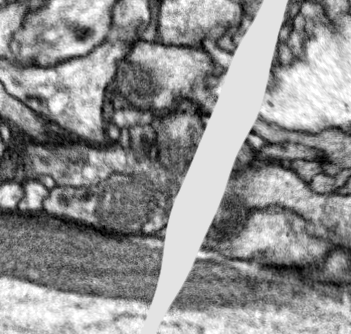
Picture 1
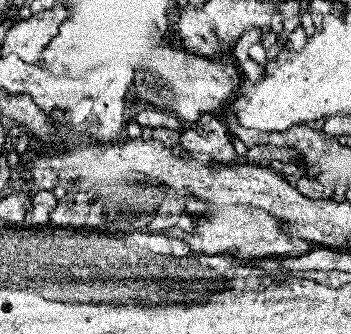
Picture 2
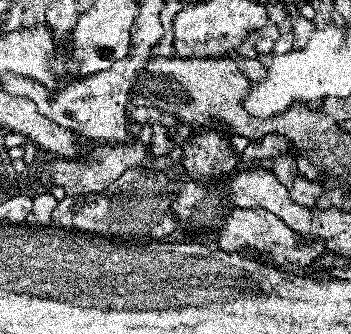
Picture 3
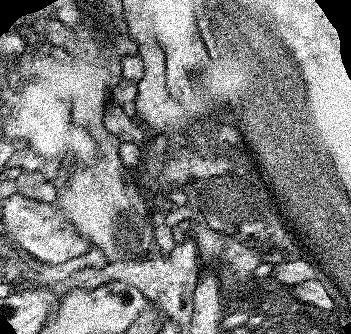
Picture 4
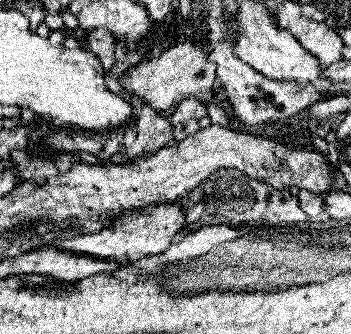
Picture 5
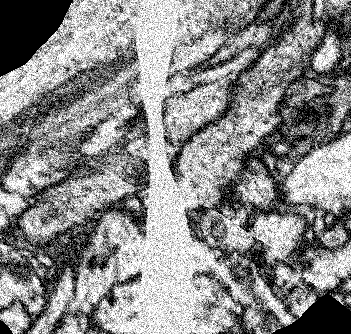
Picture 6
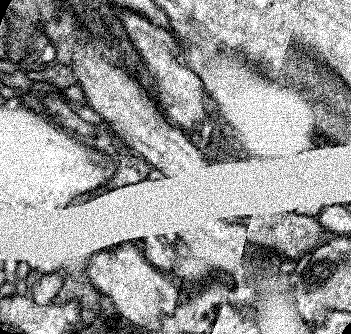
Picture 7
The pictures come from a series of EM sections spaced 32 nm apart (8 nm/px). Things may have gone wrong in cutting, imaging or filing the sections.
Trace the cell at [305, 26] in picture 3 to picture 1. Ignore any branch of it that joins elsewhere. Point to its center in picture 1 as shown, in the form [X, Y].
[296, 41]

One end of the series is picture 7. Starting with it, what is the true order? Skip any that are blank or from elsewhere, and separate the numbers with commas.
7, 5, 6, 2, 1, 3, 4

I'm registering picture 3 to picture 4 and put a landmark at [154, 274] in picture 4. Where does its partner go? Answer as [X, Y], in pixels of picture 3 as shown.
[112, 90]

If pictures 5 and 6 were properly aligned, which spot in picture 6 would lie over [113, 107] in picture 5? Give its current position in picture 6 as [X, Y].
[295, 193]

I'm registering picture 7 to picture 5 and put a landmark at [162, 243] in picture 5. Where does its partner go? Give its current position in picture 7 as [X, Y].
[193, 85]

